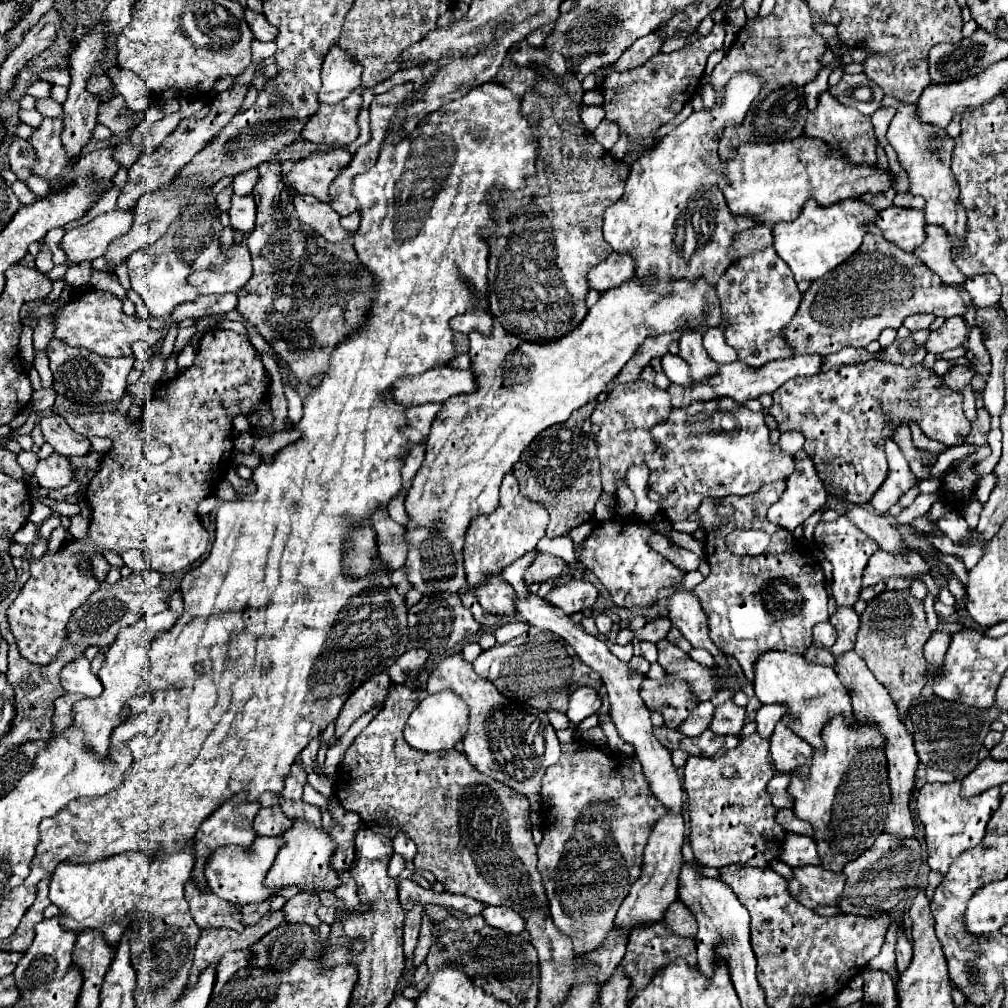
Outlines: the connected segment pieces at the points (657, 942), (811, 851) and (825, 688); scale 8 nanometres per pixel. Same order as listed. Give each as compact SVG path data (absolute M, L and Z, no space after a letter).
M657 922L649 928L639 928L639 930L633 930L633 934L629 936L629 942L627 942L627 952L625 952L625 958L623 962L619 964L621 966L621 972L625 972L625 976L631 980L631 986L629 986L629 1002L637 996L639 990L643 990L651 978L665 966L669 966L675 958L685 958L687 964L691 968L697 968L697 950L695 950L695 942L691 938L677 938L673 936L673 932L669 932L665 928L663 922Z
M785 834L781 844L779 844L779 860L789 864L791 868L795 866L805 866L805 864L821 864L817 856L817 846L813 844L813 838L797 836L797 834Z
M767 652L765 656L761 656L761 660L757 660L755 696L761 704L783 704L787 708L787 714L791 716L789 728L797 732L799 738L809 742L815 750L825 748L821 732L833 716L845 716L849 724L855 722L849 690L841 684L835 670L819 664L807 664L803 656L791 652Z

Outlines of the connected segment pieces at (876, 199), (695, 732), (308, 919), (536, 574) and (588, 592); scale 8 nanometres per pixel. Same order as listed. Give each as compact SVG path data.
M889 188L887 192L881 192L881 194L865 194L865 196L861 196L861 200L871 204L875 210L883 210L883 208L889 208L893 204L895 194L897 194L895 188Z
M701 702L701 704L693 710L693 714L679 724L677 730L679 730L683 736L689 736L689 738L699 736L701 732L707 730L709 720L711 720L711 716L713 716L713 708L715 708L715 706L713 706L711 702Z
M293 896L291 900L287 900L283 912L285 912L285 922L289 924L309 924L313 930L319 928L319 918L315 914L315 910L321 906L317 896Z
M539 552L537 558L533 560L533 564L525 572L525 584L531 586L533 582L549 582L549 580L557 578L563 572L563 568L567 568L567 562Z
M569 580L561 586L553 586L545 600L561 608L565 614L573 614L595 604L597 588L587 580Z

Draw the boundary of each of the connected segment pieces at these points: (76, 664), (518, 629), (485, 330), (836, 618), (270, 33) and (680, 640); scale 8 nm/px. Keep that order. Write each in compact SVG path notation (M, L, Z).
M85 656L69 662L63 670L61 670L61 686L65 688L65 692L71 694L81 694L87 698L95 698L103 692L101 680L91 672L89 660Z
M527 622L508 623L500 626L495 631L496 643L504 644L526 632L530 627L531 625Z
M469 310L461 316L455 316L451 322L451 328L455 332L463 332L463 334L469 334L471 330L479 330L481 334L489 334L491 332L491 326L493 326L493 318L485 312L485 310Z
M837 608L837 612L829 620L837 630L837 640L829 648L833 656L841 656L855 648L855 636L859 630L859 616L853 608Z
M249 8L245 10L245 16L247 16L247 22L249 22L249 26L251 26L253 34L255 34L261 42L275 40L275 36L279 34L279 32L277 32L277 28L275 28L275 26L271 26L271 24L265 20L265 16L261 16L261 14L257 14L257 12L249 10Z
M671 628L669 632L667 632L667 636L665 636L665 640L669 640L671 644L677 644L679 648L683 648L685 652L689 652L693 646L685 640L685 636L681 636L681 632L677 630L677 628Z

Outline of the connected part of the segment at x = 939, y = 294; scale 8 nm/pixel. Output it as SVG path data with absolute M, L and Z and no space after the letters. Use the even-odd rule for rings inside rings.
M867 234L863 246L833 272L811 282L803 294L797 316L785 328L785 338L795 354L829 356L845 346L865 348L885 328L899 330L911 314L931 312L935 316L961 316L973 306L963 288L947 286L913 252L889 244L883 236Z

